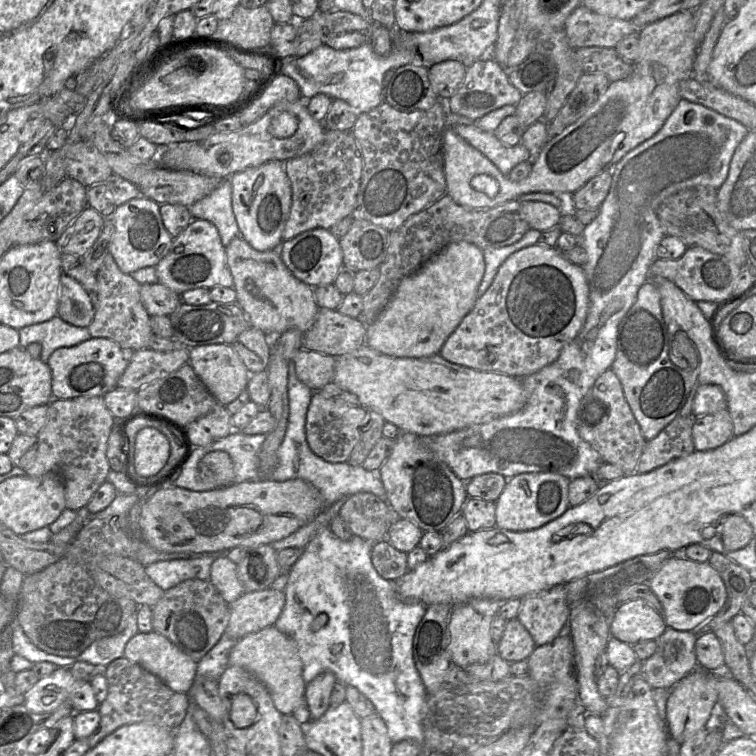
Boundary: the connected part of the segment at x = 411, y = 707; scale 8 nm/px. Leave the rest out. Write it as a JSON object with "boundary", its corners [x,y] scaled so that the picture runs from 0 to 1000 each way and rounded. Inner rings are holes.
{"boundary":[[[430,669],[430,672],[425,675],[413,689],[397,697],[381,710],[360,717],[357,720],[357,722],[365,729],[376,728],[378,725],[402,726],[398,737],[384,751],[384,763],[376,780],[376,806],[362,828],[372,836],[381,840],[390,849],[396,868],[399,874],[401,898],[406,905],[427,889],[439,889],[444,894],[446,902],[451,902],[458,907],[468,907],[492,929],[497,943],[507,951],[511,958],[513,972],[519,984],[522,984],[532,979],[546,979],[556,985],[561,985],[562,975],[558,963],[558,951],[562,939],[565,914],[548,877],[546,844],[553,825],[563,811],[565,802],[553,795],[540,795],[532,792],[524,780],[522,769],[516,769],[505,765],[493,749],[491,742],[491,730],[495,718],[468,708],[463,714],[459,716],[448,713],[437,701],[437,693],[440,685],[442,684],[439,684],[438,679],[434,679],[434,673]],[[423,812],[431,812],[434,815],[434,820],[431,825],[422,831],[419,835],[414,835],[413,825]]]}

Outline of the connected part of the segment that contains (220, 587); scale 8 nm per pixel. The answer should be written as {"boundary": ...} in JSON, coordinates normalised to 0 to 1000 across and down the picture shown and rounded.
{"boundary":[[[299,734],[284,738],[279,749],[278,770],[302,799],[307,799],[324,784],[313,762],[313,746]]]}

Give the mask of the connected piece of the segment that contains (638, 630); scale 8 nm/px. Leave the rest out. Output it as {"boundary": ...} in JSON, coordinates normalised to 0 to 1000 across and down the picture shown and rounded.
{"boundary":[[[854,794],[821,798],[807,820],[807,840],[835,854],[868,847],[882,832],[877,813]]]}

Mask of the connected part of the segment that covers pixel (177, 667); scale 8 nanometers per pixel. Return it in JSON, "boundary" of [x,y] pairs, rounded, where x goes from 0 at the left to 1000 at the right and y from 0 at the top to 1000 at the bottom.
{"boundary":[[[202,833],[196,837],[183,836],[176,841],[165,854],[163,869],[206,893],[231,915],[249,917],[259,896],[261,877],[222,844]]]}

